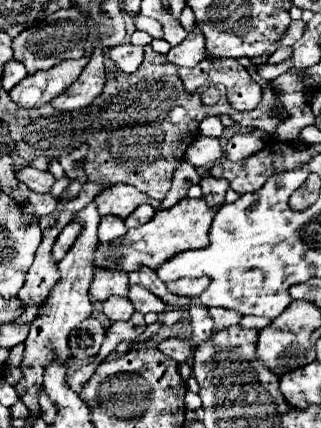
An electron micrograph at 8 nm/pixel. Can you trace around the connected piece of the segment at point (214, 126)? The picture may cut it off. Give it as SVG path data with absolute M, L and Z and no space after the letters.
M207 117L199 123L199 135L207 135L207 137L221 137L223 135L223 123L219 121L219 117Z

